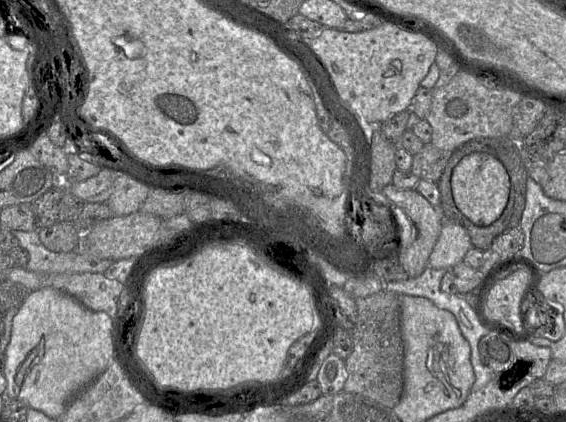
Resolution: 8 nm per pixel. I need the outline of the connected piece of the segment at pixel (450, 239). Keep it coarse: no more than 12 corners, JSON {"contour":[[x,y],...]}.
{"contour":[[455,221],[443,222],[429,267],[449,269],[472,243]]}

